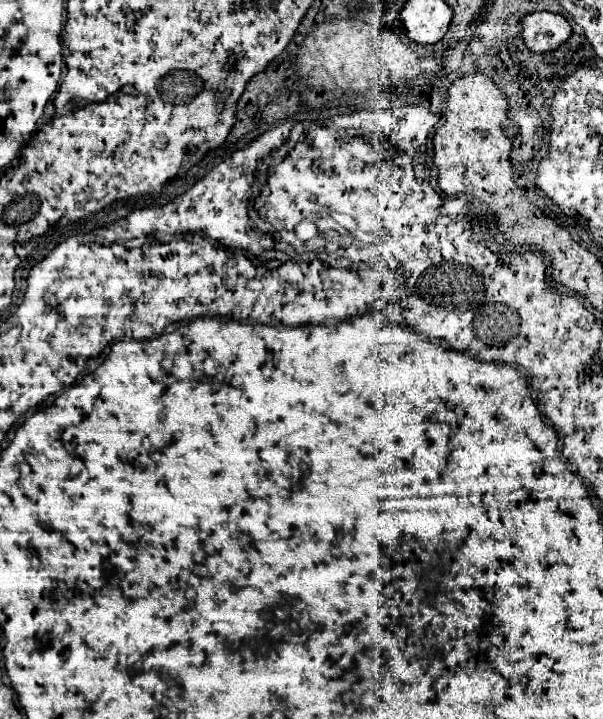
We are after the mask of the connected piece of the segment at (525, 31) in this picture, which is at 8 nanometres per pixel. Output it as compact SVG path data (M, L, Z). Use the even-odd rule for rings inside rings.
M539 11L521 19L521 39L533 53L555 51L571 37L571 25L563 15Z

